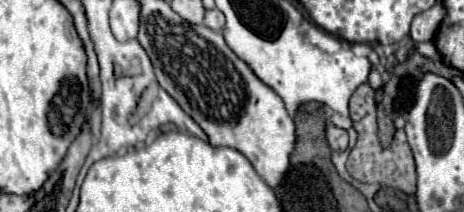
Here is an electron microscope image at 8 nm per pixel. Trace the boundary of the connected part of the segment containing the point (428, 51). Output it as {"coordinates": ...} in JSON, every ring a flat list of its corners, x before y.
{"coordinates":[[432,41,419,43,416,46,416,49,419,53,421,53,421,55,433,61,438,61,441,59,441,56,439,55,435,44]]}

